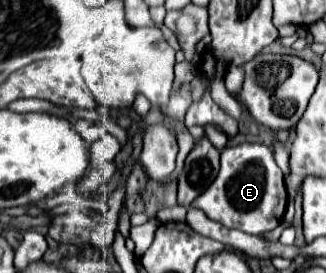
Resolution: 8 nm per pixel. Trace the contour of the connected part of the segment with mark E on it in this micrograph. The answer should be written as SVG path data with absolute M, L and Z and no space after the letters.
M242 143L222 149L220 173L214 183L194 199L192 207L202 209L212 221L228 229L242 229L250 235L262 235L282 223L288 195L284 187L282 169L274 161L270 147L260 143Z

